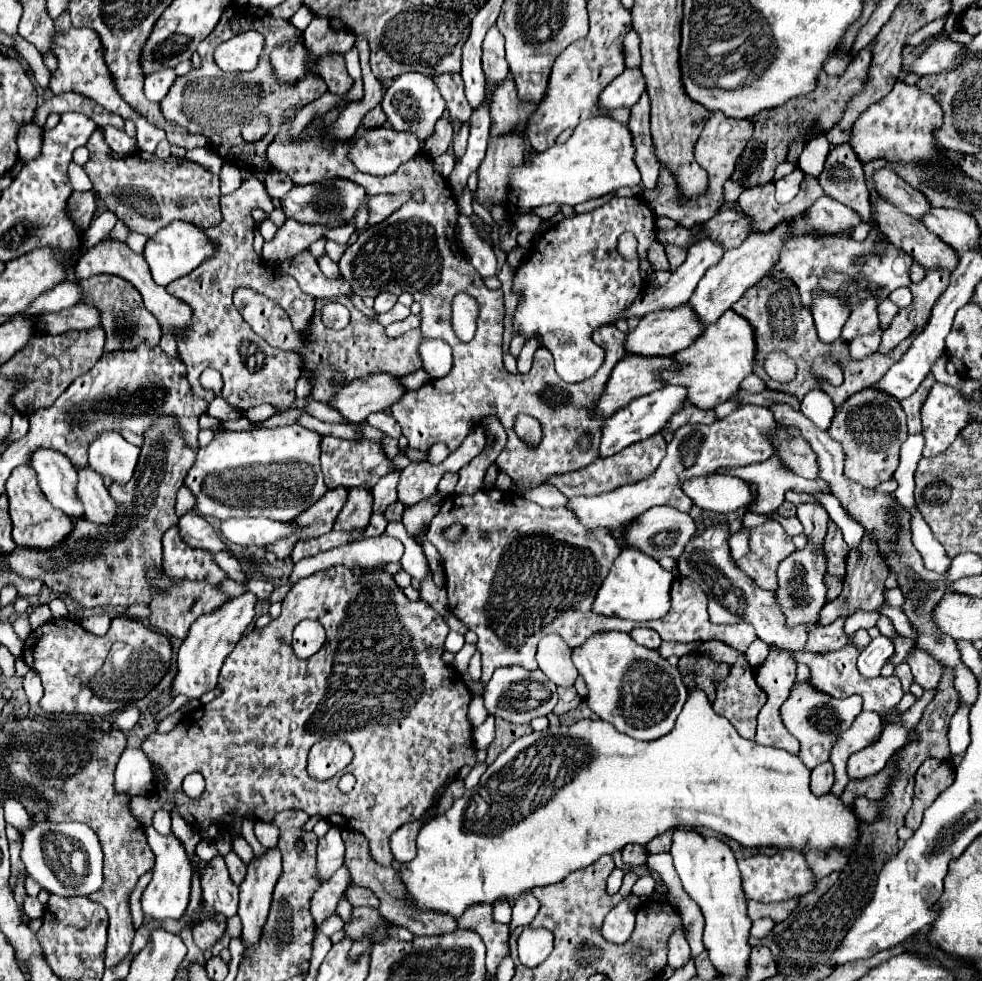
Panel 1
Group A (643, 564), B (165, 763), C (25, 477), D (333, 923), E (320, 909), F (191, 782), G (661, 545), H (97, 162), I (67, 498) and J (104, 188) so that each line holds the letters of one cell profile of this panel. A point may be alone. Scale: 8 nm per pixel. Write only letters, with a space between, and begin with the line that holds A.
A
B
C
D
E
F
G
H J
I

